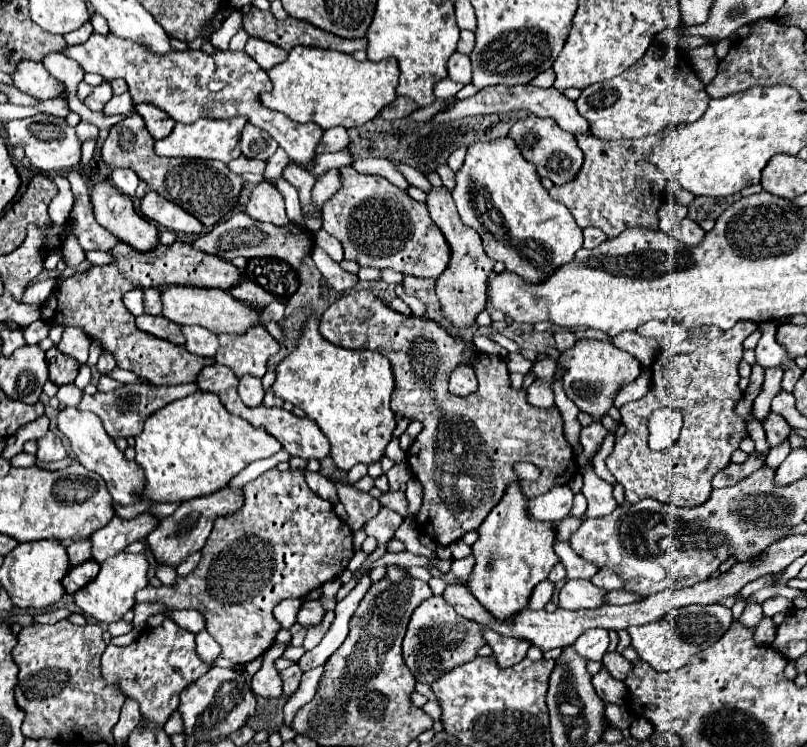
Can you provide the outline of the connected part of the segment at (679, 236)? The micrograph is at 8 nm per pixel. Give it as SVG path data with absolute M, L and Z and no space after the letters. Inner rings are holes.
M683 219L683 221L671 231L671 235L673 235L679 243L683 243L683 245L687 245L687 247L699 245L699 243L705 239L705 231L703 231L695 221L691 221L691 219Z

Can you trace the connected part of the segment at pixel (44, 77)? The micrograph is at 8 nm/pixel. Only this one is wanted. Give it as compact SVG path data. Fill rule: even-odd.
M21 61L11 79L19 91L37 97L41 101L53 99L59 93L63 93L63 85L49 75L49 71L43 67L41 61Z

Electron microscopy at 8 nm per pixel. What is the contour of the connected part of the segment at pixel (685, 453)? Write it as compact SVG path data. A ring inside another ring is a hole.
M670 319L663 323L667 323L667 333L659 339L661 351L652 366L651 391L643 399L625 403L619 409L621 423L623 423L623 437L615 441L613 453L607 457L607 469L625 487L627 503L639 503L645 497L653 497L657 501L663 501L675 507L685 507L685 505L695 507L707 501L713 489L711 477L729 463L729 457L739 447L741 437L747 435L745 423L741 417L735 415L733 407L743 397L741 389L737 387L737 381L739 381L737 365L743 359L743 339L757 329L757 323L739 321L735 327L727 331L719 327L699 327L699 329L691 329L684 340L681 339L684 329L680 325ZM661 407L675 407L677 411L681 411L683 429L681 429L681 437L669 449L651 451L647 445L647 421L649 421L649 413Z

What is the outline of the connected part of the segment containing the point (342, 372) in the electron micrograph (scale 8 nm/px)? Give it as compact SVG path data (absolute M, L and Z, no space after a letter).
M313 313L303 321L295 349L277 365L273 393L301 407L331 443L331 457L339 469L349 471L357 463L373 463L383 457L395 415L389 409L393 373L387 357L377 351L351 351L335 347L319 333L319 317Z

